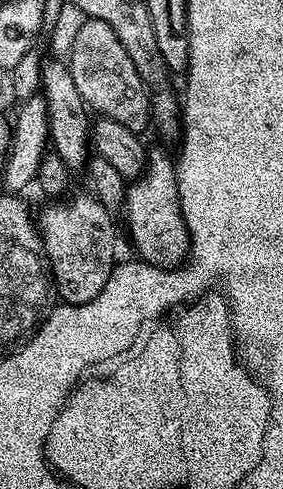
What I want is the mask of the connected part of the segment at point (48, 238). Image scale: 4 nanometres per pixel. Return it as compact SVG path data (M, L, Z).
M90 192L79 194L76 198L70 196L62 200L51 200L46 203L48 206L37 214L37 229L40 238L43 239L43 251L47 253L47 265L53 279L53 290L59 294L64 303L69 306L80 306L89 304L105 288L109 276L114 272L117 265L115 258L115 222L112 211L106 210L95 195Z

